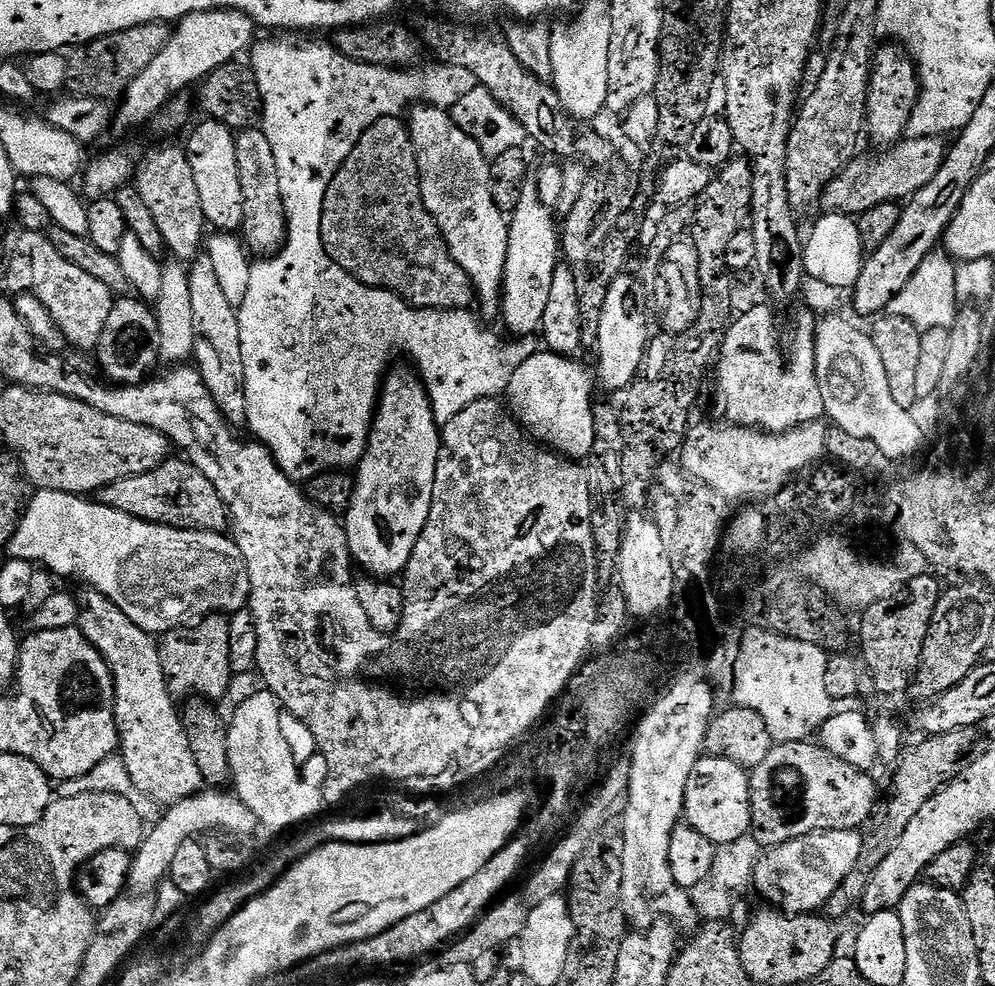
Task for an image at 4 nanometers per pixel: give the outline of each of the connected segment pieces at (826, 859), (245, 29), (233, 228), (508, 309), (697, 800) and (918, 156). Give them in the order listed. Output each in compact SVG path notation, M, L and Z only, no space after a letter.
M834 830L833 832L815 832L809 836L803 836L802 838L794 838L790 842L785 844L775 845L761 855L760 860L756 864L756 871L754 877L754 888L757 888L762 895L768 900L773 900L773 905L779 906L785 913L788 914L812 914L817 910L823 909L825 902L830 898L830 894L834 894L834 890L838 890L838 886L842 882L842 878L846 878L846 874L850 874L850 870L856 868L858 862L858 854L862 854L862 842L864 841L863 835L856 830Z
M221 10L219 12L195 12L185 16L171 29L164 49L134 78L134 82L124 92L119 101L120 113L114 116L115 123L124 128L132 128L135 124L147 125L152 117L172 99L179 96L191 84L203 82L212 72L224 64L233 63L244 52L251 49L257 39L258 26L244 12Z
M205 119L205 124L200 124L196 129L191 129L192 137L186 145L190 169L193 170L195 185L198 186L198 194L201 195L202 214L209 225L216 227L220 234L236 234L243 226L242 191L238 182L237 155L235 153L236 136L226 125L213 119Z
M528 182L521 187L520 201L514 205L512 214L510 227L506 232L508 249L503 249L502 252L506 266L500 307L502 306L502 320L507 330L512 332L510 334L516 338L526 338L539 331L542 315L545 314L551 283L554 282L554 270L562 256L561 237L556 228L552 229L553 213L540 203L535 183Z
M705 755L690 772L686 783L683 819L714 845L735 842L752 830L749 773L734 762Z
M913 136L885 147L881 156L857 155L843 172L839 172L825 186L822 197L823 211L838 212L856 218L879 204L907 201L908 197L922 190L922 186L926 186L926 182L930 182L930 178L934 178L938 170L942 170L946 153L944 143L938 136Z

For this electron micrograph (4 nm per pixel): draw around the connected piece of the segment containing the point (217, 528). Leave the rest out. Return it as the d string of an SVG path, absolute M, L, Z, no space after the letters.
M169 458L146 474L122 478L100 489L99 503L151 524L165 524L171 528L185 528L195 532L223 533L230 521L228 508L222 502L218 490L214 490L206 474L183 459L180 460Z

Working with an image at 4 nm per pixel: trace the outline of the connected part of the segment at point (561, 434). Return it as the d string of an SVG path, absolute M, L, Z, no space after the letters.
M540 350L515 371L506 391L506 404L531 439L573 462L584 462L594 446L594 398L592 376L578 361Z

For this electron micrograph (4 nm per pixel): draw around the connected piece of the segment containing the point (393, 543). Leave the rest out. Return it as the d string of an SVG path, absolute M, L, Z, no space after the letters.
M412 370L389 371L378 393L378 403L368 434L368 448L358 465L360 473L354 476L352 505L342 520L351 559L355 563L357 560L368 571L365 573L376 578L396 578L408 567L414 546L430 514L440 453L440 433L436 415L432 413L432 403L428 401L428 389L419 375Z

